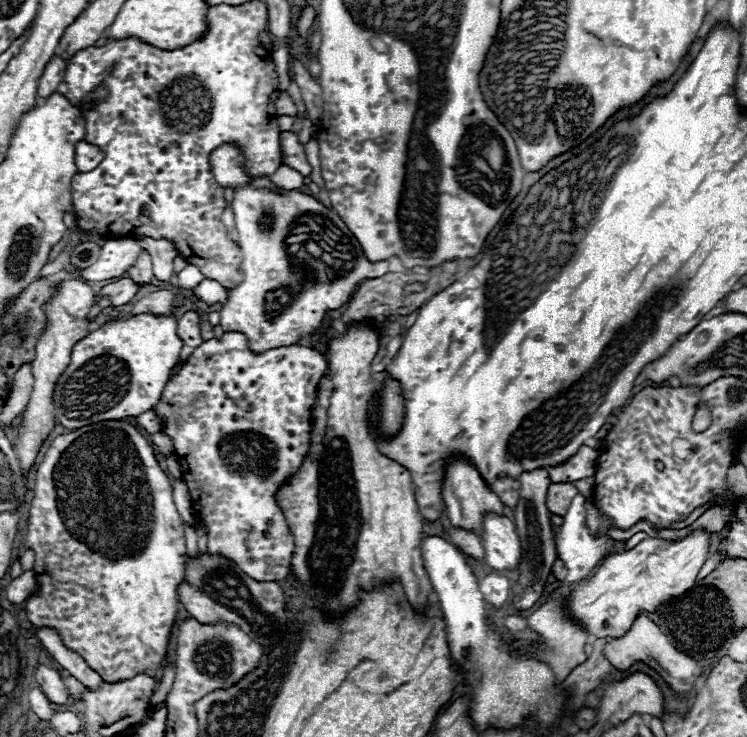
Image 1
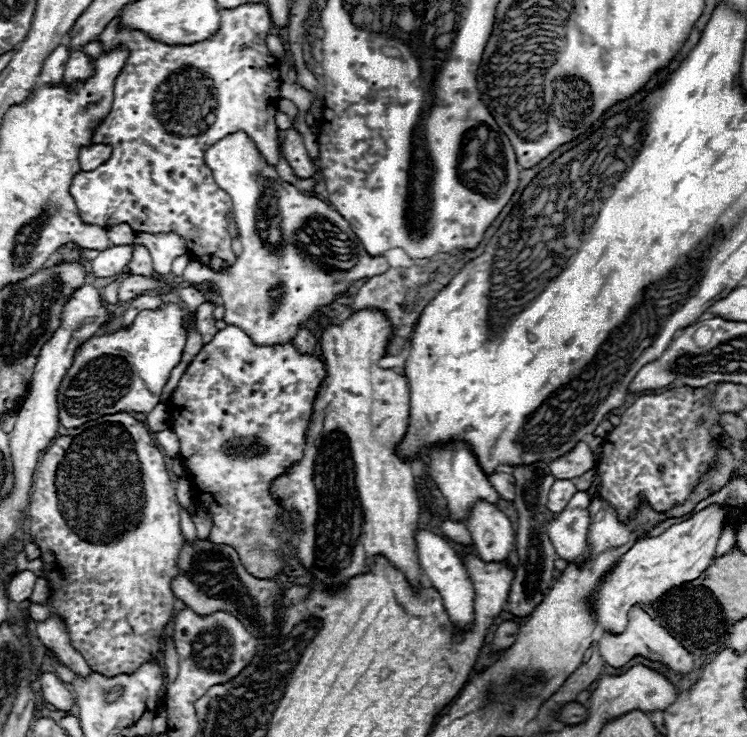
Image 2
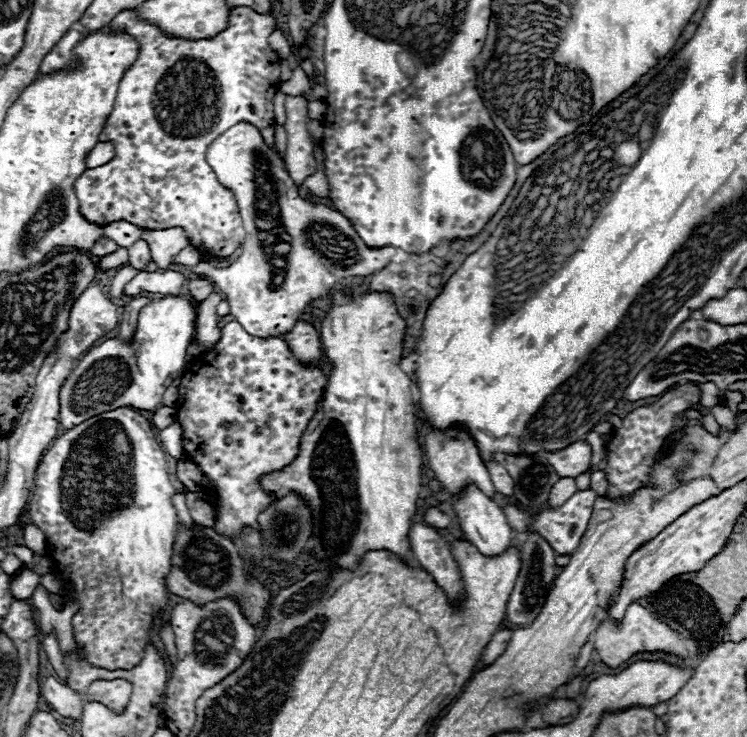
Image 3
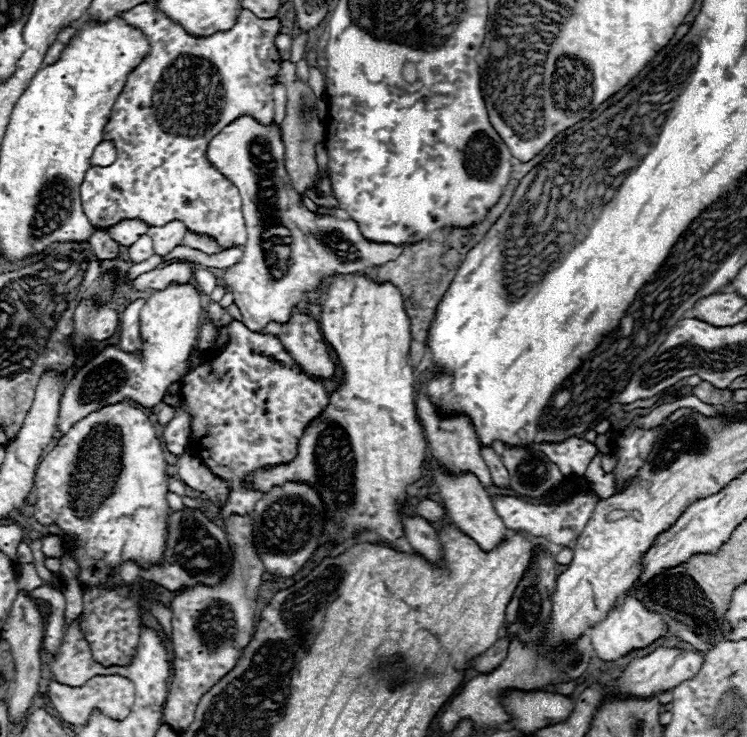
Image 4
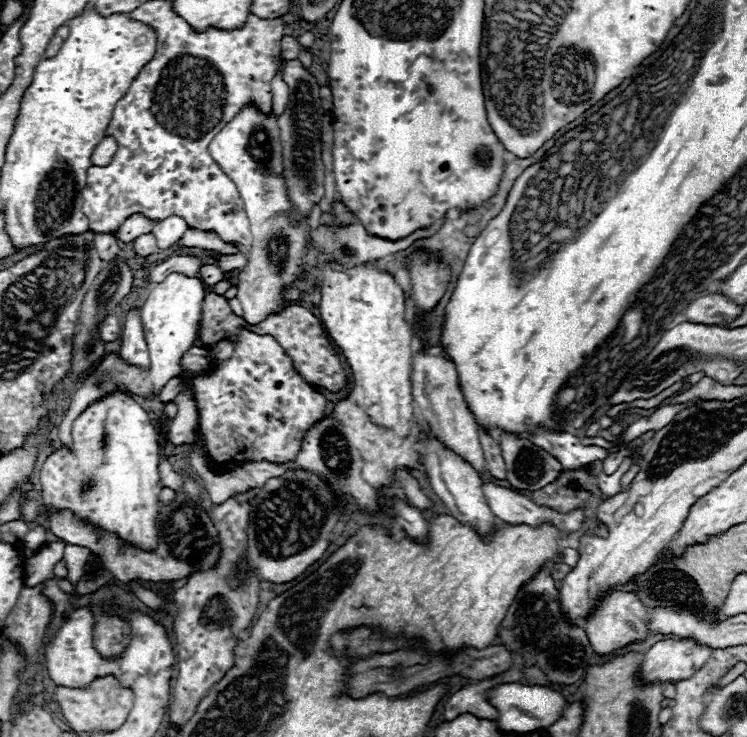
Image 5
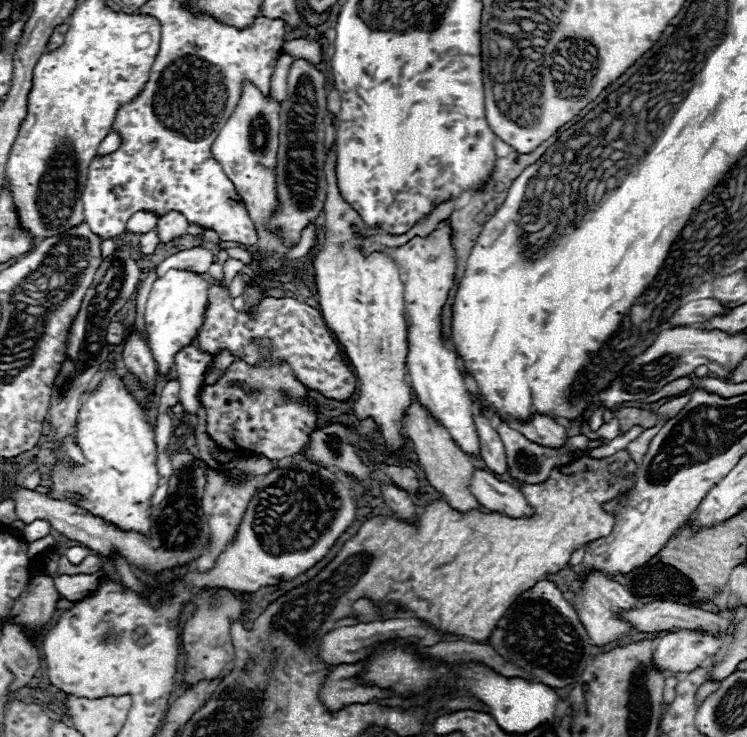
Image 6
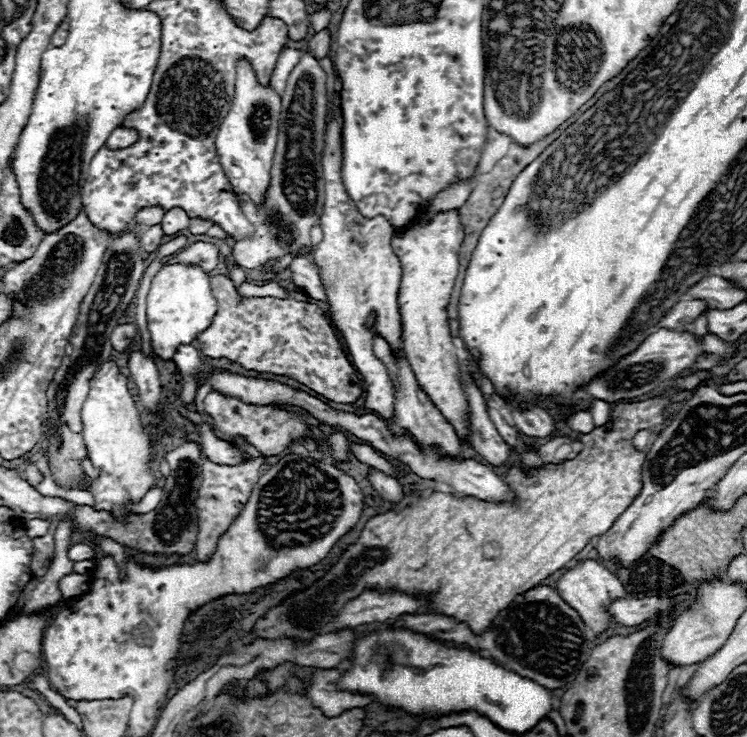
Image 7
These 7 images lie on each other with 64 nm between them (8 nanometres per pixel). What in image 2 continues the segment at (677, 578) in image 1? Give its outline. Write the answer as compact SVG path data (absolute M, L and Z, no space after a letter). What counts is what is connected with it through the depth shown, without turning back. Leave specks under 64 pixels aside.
M710 504L708 508L696 512L688 520L670 526L656 538L644 538L634 544L616 568L606 576L604 584L594 592L594 608L596 618L602 630L622 632L628 624L628 610L636 604L648 604L658 600L670 588L676 588L688 580L698 578L716 554L716 546L722 530L726 528L726 520L730 516L728 504Z

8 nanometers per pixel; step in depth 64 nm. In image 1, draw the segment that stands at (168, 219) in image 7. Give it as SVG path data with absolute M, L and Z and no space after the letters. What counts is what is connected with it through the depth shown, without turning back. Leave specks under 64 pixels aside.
M140 238L138 242L152 256L154 276L158 280L170 280L170 276L172 276L172 262L178 256L176 244L166 240L166 238L158 238L158 240L156 238Z

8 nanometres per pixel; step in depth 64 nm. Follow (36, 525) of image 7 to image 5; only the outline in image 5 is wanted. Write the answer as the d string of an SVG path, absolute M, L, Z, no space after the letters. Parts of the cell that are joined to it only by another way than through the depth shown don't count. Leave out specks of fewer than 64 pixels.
M40 524L34 526L34 528L30 528L26 532L26 536L24 536L24 546L26 548L38 548L44 542L46 542L46 528L40 526Z

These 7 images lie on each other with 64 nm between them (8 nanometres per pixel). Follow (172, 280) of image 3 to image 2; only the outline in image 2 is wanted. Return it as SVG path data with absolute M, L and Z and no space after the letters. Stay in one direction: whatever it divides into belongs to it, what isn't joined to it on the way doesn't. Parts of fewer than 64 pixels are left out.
M130 276L126 278L120 288L118 288L118 302L126 302L126 300L132 300L140 294L144 294L146 290L172 290L170 282L160 282L160 280L154 280L154 278L146 278L146 276Z

